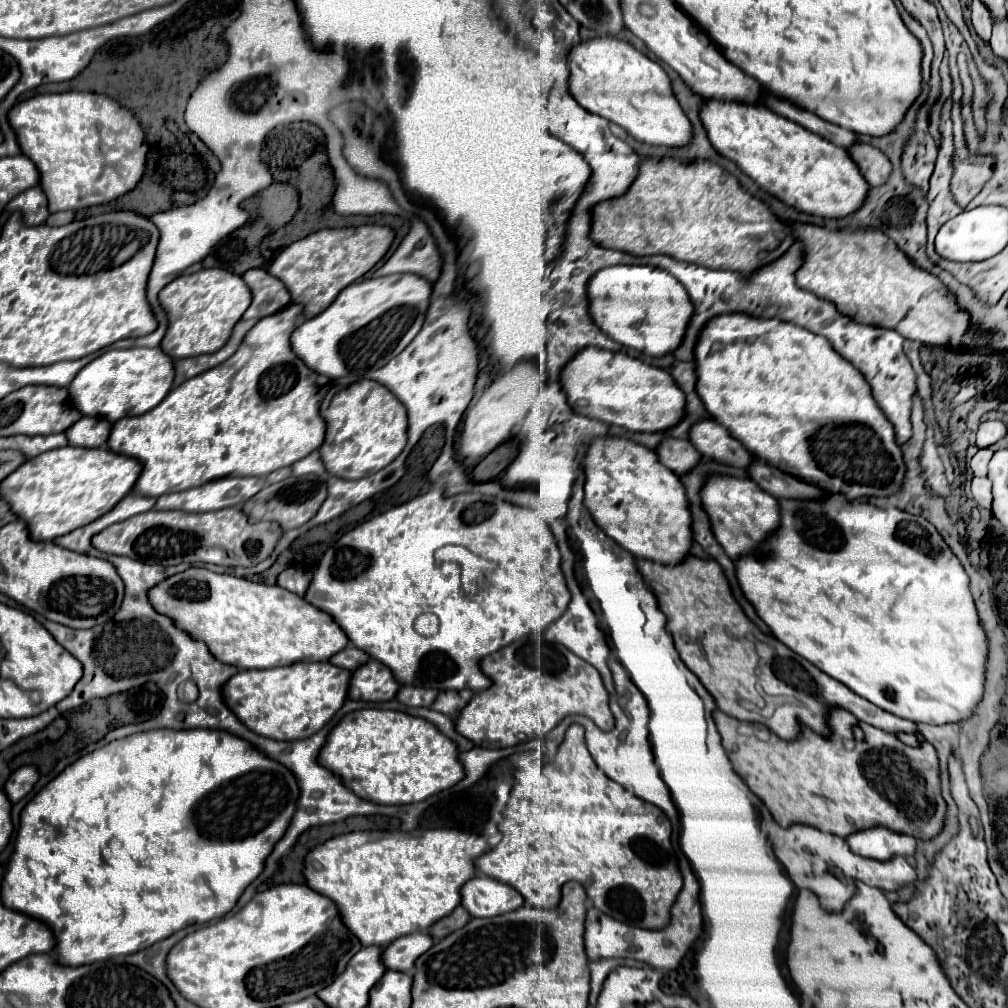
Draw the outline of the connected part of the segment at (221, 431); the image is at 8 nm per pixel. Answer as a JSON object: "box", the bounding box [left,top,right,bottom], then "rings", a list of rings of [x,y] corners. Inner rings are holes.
{"box":[108,303,328,497],"rings":[[[290,303],[282,311],[260,319],[228,361],[174,387],[152,411],[138,417],[122,417],[114,423],[108,447],[120,455],[136,457],[142,463],[144,471],[134,485],[140,495],[160,497],[164,493],[204,485],[232,473],[268,475],[280,467],[288,467],[304,459],[324,443],[326,421],[320,415],[320,401],[328,391],[328,385],[318,383],[318,375],[308,369],[290,349],[290,335],[296,329],[296,317],[300,311],[302,305]]]}

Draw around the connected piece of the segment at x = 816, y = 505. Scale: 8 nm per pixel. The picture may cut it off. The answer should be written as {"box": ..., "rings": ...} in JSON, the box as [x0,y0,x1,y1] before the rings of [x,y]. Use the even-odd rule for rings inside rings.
{"box":[736,495,988,725],"rings":[[[830,495],[826,501],[780,501],[782,505],[782,519],[776,533],[764,543],[762,553],[766,557],[742,557],[736,561],[736,575],[740,587],[748,601],[752,601],[758,609],[760,619],[770,627],[774,637],[778,637],[786,647],[790,647],[800,657],[812,661],[818,669],[828,673],[834,679],[840,679],[848,689],[856,695],[872,701],[880,709],[894,713],[904,719],[912,719],[916,723],[930,723],[930,725],[946,725],[946,723],[960,723],[968,721],[976,705],[984,697],[984,681],[986,681],[986,661],[988,661],[988,635],[982,627],[982,621],[976,611],[976,603],[970,591],[970,579],[960,563],[958,557],[950,551],[948,543],[930,525],[924,517],[908,515],[896,507],[878,509],[866,503],[852,503],[846,497]]]}

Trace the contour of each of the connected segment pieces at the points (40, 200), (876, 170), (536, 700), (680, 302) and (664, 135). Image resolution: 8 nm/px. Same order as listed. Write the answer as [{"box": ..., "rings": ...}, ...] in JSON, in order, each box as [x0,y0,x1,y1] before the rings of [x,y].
[{"box":[8,187,48,225],"rings":[[[32,187],[18,197],[14,197],[8,207],[8,211],[22,211],[26,225],[42,225],[48,217],[48,201],[42,191],[42,187]]]},{"box":[850,143,892,187],"rings":[[[858,143],[850,149],[850,157],[856,161],[862,177],[868,181],[870,187],[880,187],[888,181],[892,165],[880,149]]]},{"box":[456,637,614,747],"rings":[[[526,637],[482,659],[482,671],[494,681],[492,687],[476,693],[456,719],[458,733],[474,741],[476,745],[498,743],[500,747],[514,747],[516,743],[520,743],[518,735],[526,735],[530,739],[546,737],[548,731],[552,731],[566,715],[590,717],[602,731],[614,729],[614,715],[610,711],[608,691],[602,683],[600,673],[590,663],[568,651],[564,645],[550,643],[542,637]]]},{"box":[588,265,692,357],"rings":[[[622,265],[602,269],[588,285],[590,317],[616,343],[636,349],[642,355],[664,357],[672,353],[684,339],[692,317],[692,301],[670,273],[656,267]]]},{"box":[570,37,692,149],"rings":[[[596,37],[578,43],[570,51],[570,95],[586,111],[600,115],[622,129],[636,141],[680,149],[692,141],[692,123],[678,105],[664,69],[616,37]]]}]

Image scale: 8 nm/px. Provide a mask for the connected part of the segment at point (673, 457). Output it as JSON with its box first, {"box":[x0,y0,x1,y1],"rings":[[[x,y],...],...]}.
{"box":[658,439,702,475],"rings":[[[682,439],[662,441],[662,445],[658,447],[658,457],[660,463],[676,475],[684,475],[702,463],[702,455],[696,451],[696,447],[690,441]]]}

